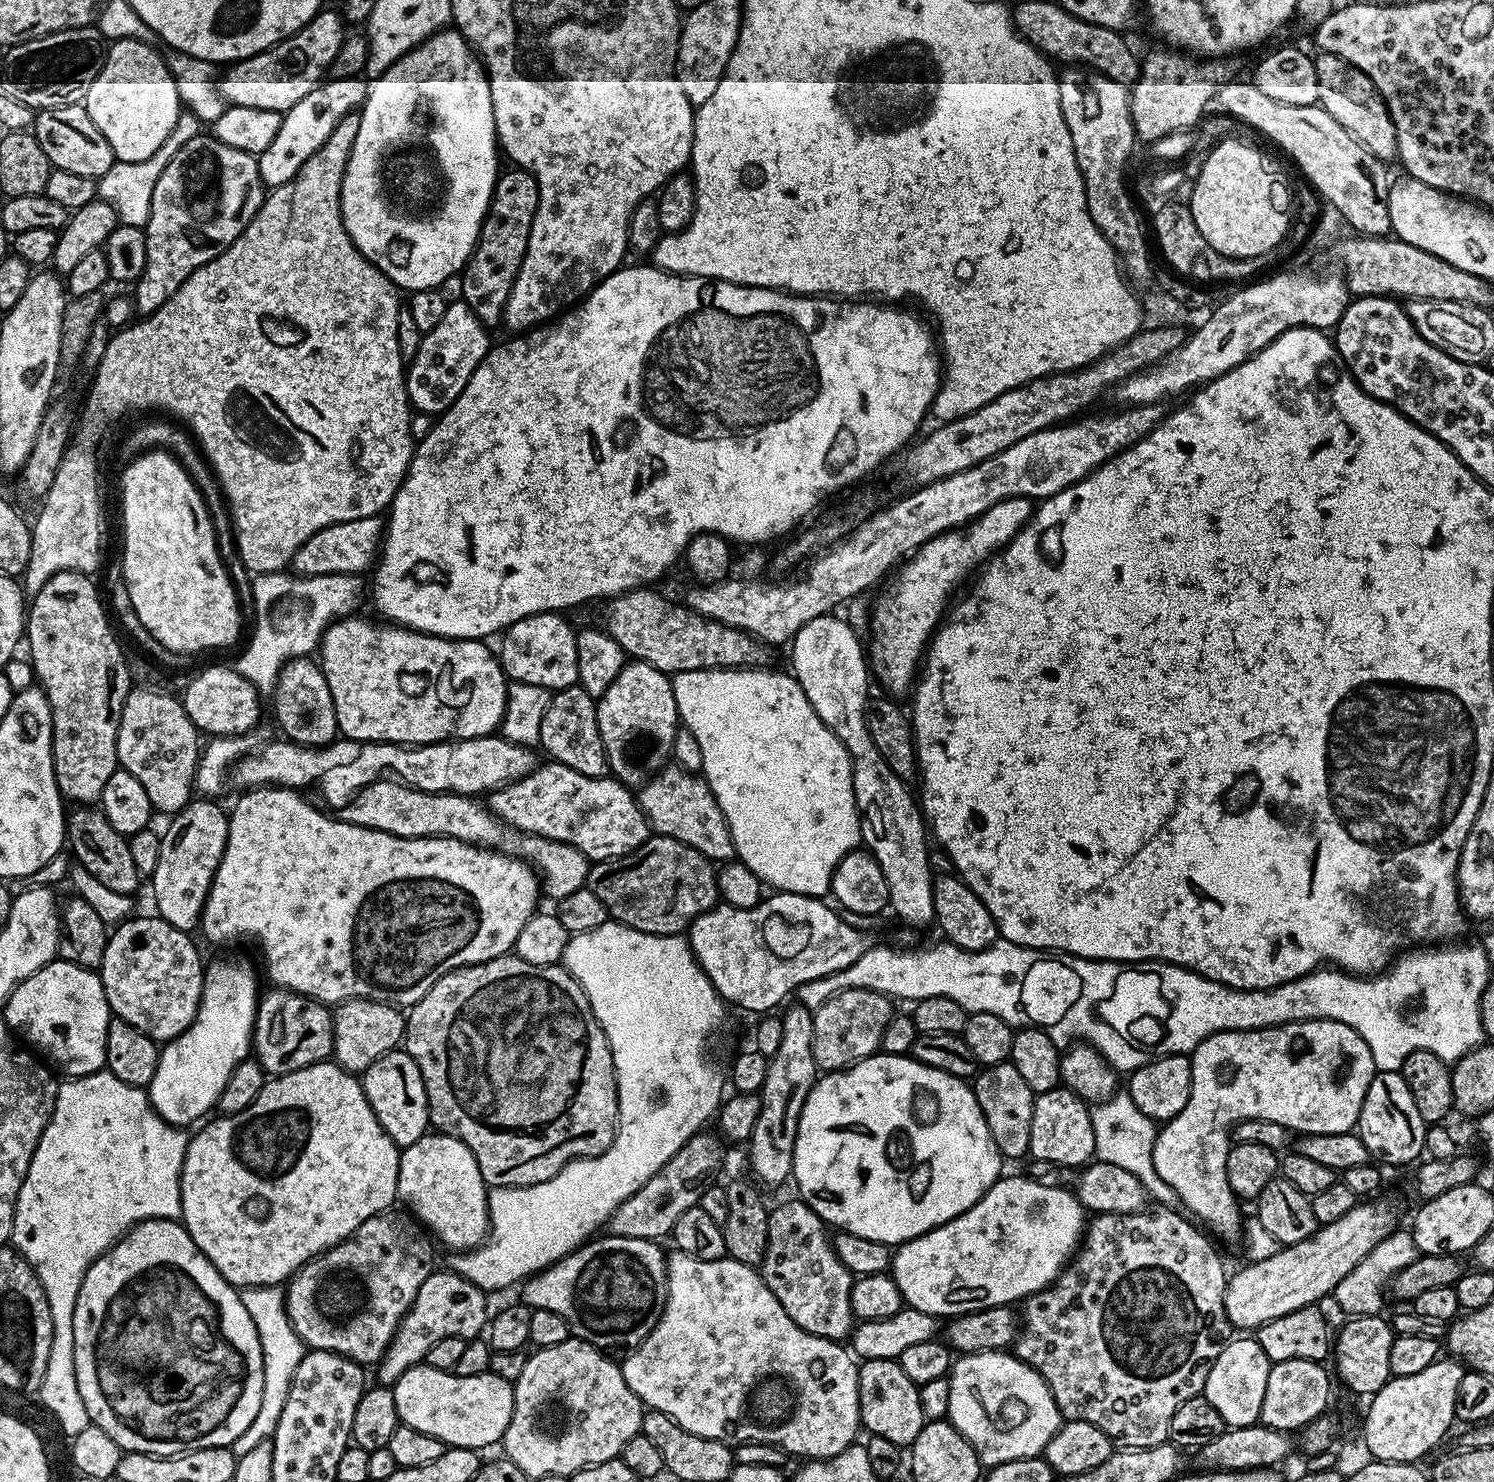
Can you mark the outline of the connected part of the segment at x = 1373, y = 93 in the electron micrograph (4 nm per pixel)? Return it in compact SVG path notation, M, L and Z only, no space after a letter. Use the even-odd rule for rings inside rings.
M1317 51L1314 56L1314 70L1318 74L1318 104L1329 112L1338 125L1344 127L1354 139L1383 162L1397 159L1396 131L1394 122L1388 113L1382 94L1370 82L1362 70L1355 68L1350 62L1338 58L1338 54Z

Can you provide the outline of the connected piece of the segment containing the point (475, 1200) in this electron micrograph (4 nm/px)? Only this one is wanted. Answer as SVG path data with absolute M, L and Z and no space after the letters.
M425 1134L421 1140L414 1142L400 1154L398 1170L398 1186L396 1194L399 1203L405 1204L407 1211L437 1241L441 1240L452 1250L471 1250L480 1247L488 1235L488 1194L482 1174L478 1170L478 1162L472 1151L464 1143L453 1136L443 1134Z

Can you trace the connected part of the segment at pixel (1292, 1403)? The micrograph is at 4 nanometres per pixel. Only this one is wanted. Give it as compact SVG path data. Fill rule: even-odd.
M1287 1360L1273 1364L1266 1378L1266 1394L1262 1397L1259 1423L1279 1432L1303 1430L1314 1418L1325 1415L1332 1384L1323 1363L1314 1360Z

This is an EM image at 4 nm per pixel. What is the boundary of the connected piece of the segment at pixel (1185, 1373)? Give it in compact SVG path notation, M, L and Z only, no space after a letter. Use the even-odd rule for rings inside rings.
M1161 1206L1156 1210L1157 1212L1151 1210L1131 1212L1121 1216L1109 1212L1097 1215L1093 1219L1096 1221L1093 1224L1091 1221L1087 1225L1078 1251L1065 1264L1063 1272L1056 1277L1056 1281L1023 1301L1022 1327L1014 1345L1014 1354L1017 1358L1029 1364L1044 1379L1065 1421L1090 1422L1098 1426L1098 1430L1102 1430L1102 1434L1110 1437L1121 1449L1153 1448L1168 1440L1170 1418L1174 1418L1182 1402L1203 1393L1204 1383L1210 1374L1210 1366L1216 1361L1218 1354L1222 1354L1230 1336L1228 1315L1224 1309L1226 1274L1224 1276L1224 1264L1220 1261L1215 1246L1211 1244L1213 1241L1187 1215L1180 1216Z

